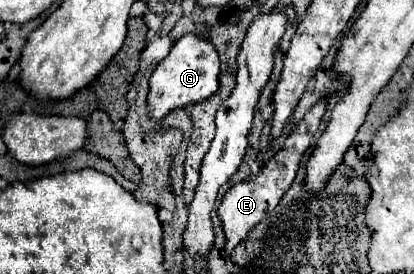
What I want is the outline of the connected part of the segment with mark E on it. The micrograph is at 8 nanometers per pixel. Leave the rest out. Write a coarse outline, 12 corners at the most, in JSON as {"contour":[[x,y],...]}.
{"contour":[[326,100],[306,112],[284,148],[234,184],[218,216],[226,254],[280,204],[320,128]]}

